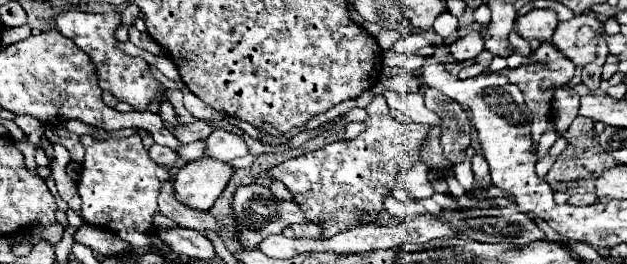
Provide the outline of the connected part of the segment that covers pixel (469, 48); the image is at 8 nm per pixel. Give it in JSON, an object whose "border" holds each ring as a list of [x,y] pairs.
{"border":[[[471,29],[449,47],[449,53],[457,61],[469,61],[469,59],[475,59],[483,51],[483,43],[485,43],[483,35],[475,29]]]}

